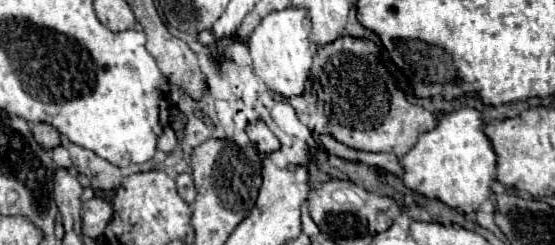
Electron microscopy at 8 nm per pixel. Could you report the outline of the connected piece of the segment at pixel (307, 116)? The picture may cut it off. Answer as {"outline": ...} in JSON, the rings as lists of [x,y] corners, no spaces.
{"outline":[[[342,36],[320,48],[314,56],[310,82],[314,92],[310,96],[314,98],[298,96],[288,102],[296,108],[298,118],[310,130],[332,134],[350,148],[364,152],[390,152],[400,158],[416,144],[420,134],[436,126],[436,116],[432,116],[432,112],[410,104],[404,92],[396,88],[394,78],[378,60],[376,44],[370,40]]]}

